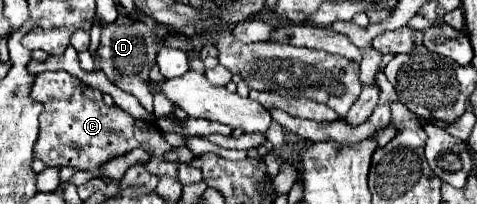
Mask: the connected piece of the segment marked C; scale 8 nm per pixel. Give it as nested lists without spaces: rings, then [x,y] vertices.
[[[46,71],[36,75],[32,85],[32,97],[44,103],[44,111],[40,113],[40,135],[34,145],[34,155],[36,159],[42,159],[48,167],[68,165],[74,169],[90,169],[96,177],[102,177],[98,173],[98,167],[102,163],[112,157],[120,157],[136,147],[142,147],[152,155],[150,163],[158,163],[158,169],[150,171],[152,175],[176,177],[176,163],[164,161],[164,153],[168,153],[172,147],[164,141],[162,131],[154,123],[140,121],[140,139],[134,139],[138,121],[116,105],[108,107],[102,101],[102,93],[98,89],[84,85],[70,73]]]

